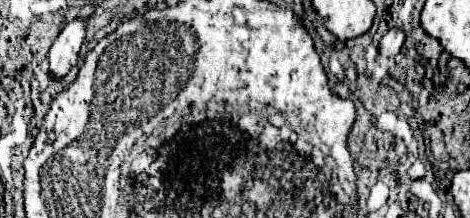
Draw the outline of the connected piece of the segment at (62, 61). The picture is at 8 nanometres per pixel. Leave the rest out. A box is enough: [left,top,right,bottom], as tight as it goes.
[48,19,86,79]

